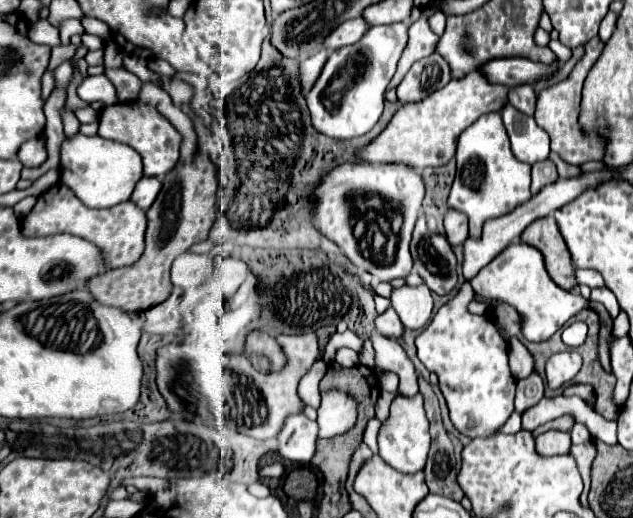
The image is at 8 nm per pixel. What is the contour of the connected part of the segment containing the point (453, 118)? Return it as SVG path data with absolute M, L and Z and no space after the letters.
M469 72L463 78L451 80L445 88L429 94L425 100L401 104L387 128L373 138L357 156L367 162L403 162L417 170L427 166L443 166L455 156L459 134L471 126L481 114L499 112L507 104L507 88L489 84L479 72Z

